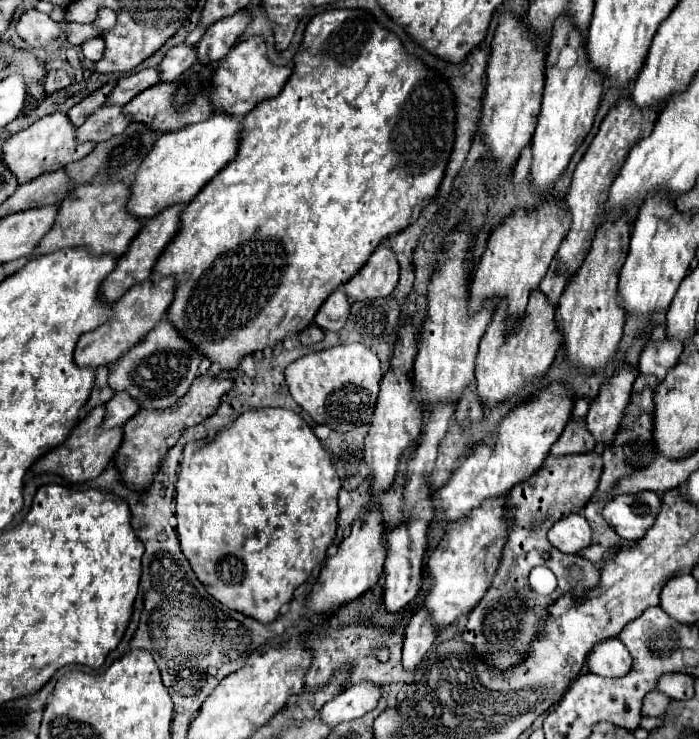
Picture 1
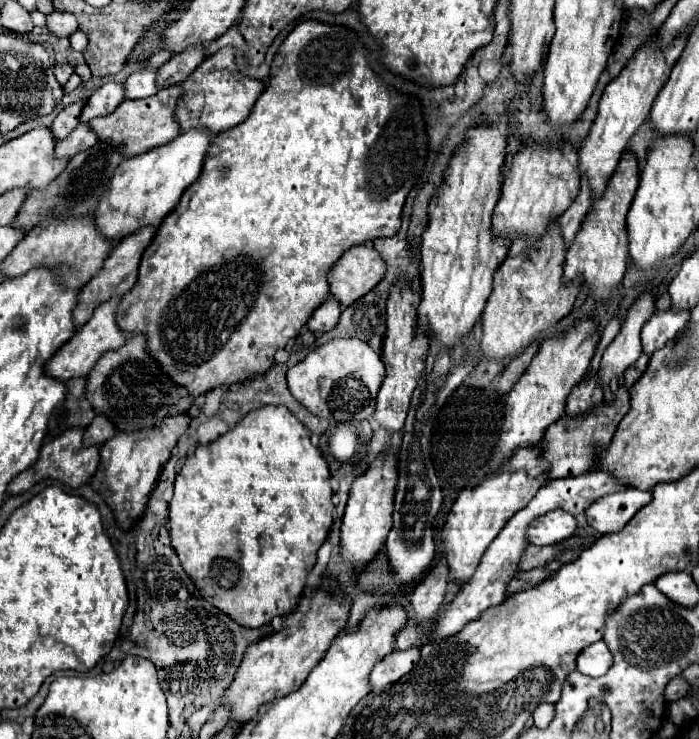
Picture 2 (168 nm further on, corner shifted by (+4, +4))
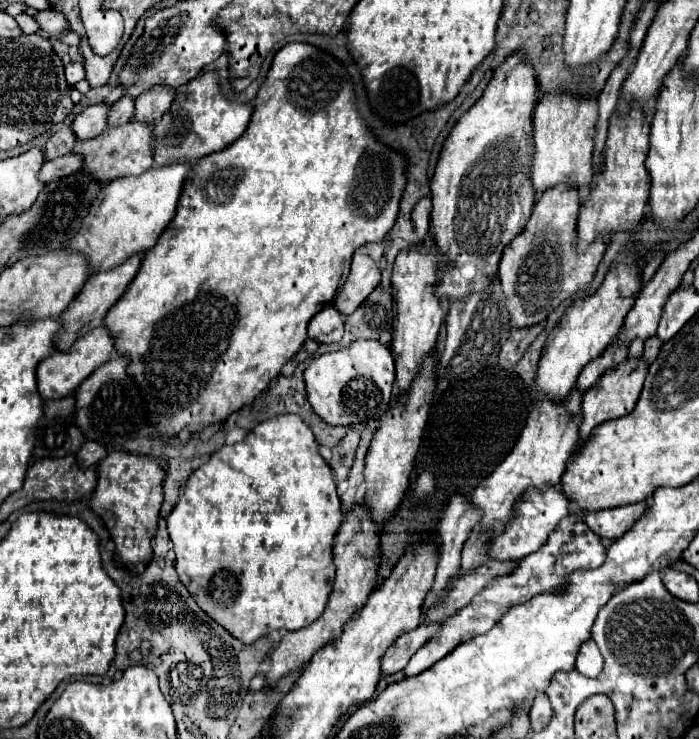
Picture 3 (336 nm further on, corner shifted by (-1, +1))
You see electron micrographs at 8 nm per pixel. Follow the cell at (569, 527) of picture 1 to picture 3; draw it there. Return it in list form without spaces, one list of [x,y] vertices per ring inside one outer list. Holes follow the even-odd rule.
[[[546,489],[544,493],[528,493],[528,497],[524,497],[524,501],[516,505],[516,517],[512,517],[512,523],[500,529],[500,533],[496,533],[496,541],[492,541],[490,545],[490,555],[500,561],[524,559],[526,555],[538,551],[546,543],[548,535],[556,531],[558,523],[568,515],[570,515],[570,501],[562,491]]]

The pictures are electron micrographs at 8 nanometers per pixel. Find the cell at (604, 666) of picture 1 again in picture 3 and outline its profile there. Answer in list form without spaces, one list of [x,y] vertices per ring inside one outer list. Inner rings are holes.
[[[586,641],[580,647],[578,659],[576,659],[576,669],[586,677],[598,677],[600,671],[604,669],[604,659],[594,641]]]

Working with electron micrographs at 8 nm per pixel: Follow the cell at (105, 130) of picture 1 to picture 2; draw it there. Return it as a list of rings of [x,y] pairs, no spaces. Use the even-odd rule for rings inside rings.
[[[79,124],[65,140],[59,140],[55,144],[55,156],[57,158],[73,158],[81,150],[87,150],[95,144],[97,144],[95,132],[91,132],[91,128],[87,124]]]

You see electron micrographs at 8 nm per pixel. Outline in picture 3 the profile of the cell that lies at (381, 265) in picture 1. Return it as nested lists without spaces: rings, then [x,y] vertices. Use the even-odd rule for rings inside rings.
[[[362,249],[354,253],[350,275],[334,299],[334,307],[342,315],[350,315],[380,283],[380,269]]]

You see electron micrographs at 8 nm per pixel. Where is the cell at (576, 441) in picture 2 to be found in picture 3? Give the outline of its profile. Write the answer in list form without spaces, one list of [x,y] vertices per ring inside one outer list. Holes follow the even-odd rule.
[[[626,359],[616,369],[612,369],[612,373],[604,373],[604,379],[600,379],[592,389],[588,389],[588,393],[584,393],[584,397],[582,397],[580,445],[590,437],[592,429],[598,427],[600,423],[610,421],[610,419],[618,419],[618,417],[628,415],[628,413],[634,411],[636,401],[638,401],[640,391],[642,391],[642,383],[644,383],[646,373],[648,373],[648,365],[644,365],[644,361]]]

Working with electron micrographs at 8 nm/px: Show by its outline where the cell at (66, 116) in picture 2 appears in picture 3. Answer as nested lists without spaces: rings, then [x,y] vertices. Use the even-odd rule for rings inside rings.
[[[64,125],[60,131],[50,135],[50,139],[46,141],[46,147],[44,147],[46,159],[54,159],[54,157],[60,157],[64,153],[70,153],[74,147],[74,141],[76,141],[76,135],[74,135],[72,127]]]

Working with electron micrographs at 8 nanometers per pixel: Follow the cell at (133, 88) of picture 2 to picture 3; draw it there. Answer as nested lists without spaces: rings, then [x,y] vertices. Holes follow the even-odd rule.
[[[122,97],[116,103],[112,103],[112,113],[108,117],[108,125],[122,125],[124,121],[130,121],[134,117],[134,99]]]

